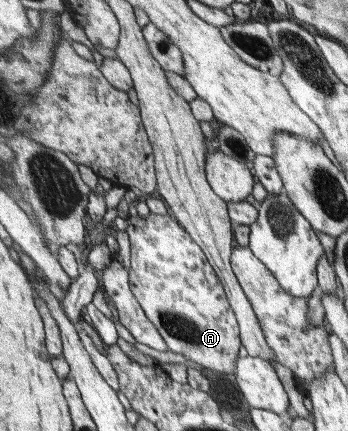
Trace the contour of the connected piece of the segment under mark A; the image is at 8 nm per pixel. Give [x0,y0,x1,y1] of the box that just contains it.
[124,212,241,377]

